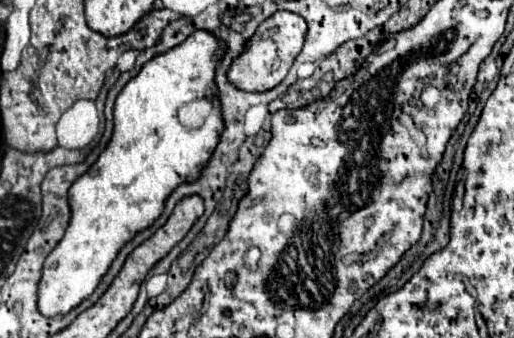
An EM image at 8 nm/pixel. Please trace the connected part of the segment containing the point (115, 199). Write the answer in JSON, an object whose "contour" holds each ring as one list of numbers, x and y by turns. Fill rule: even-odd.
{"contour":[[195,31,185,43,173,47,171,51,157,55,143,65,137,77,133,77,115,101,115,129,109,145,99,155,97,163,81,175,69,189,71,223,65,237,49,253,43,267,43,277,39,283,39,311,45,317,55,317,57,313,69,313,81,301,85,301,99,285,103,275,109,271,117,253,125,243,129,243,137,233,151,227,163,213,167,197,183,183,193,183,201,177,203,167,211,161,221,133,225,129,223,111,218,100,215,71,227,53,227,43,217,39,209,31],[207,99,213,111,207,121,197,129,187,129,177,117,177,109,189,101]]}

